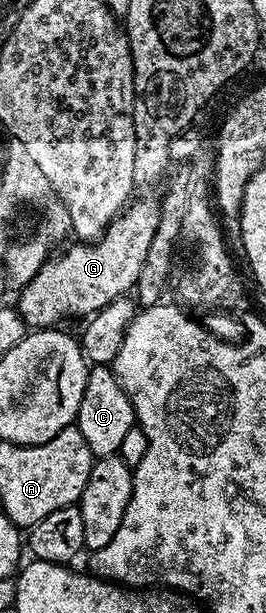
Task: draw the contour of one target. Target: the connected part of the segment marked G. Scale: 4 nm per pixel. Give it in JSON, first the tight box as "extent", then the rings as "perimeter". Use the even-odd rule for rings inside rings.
{"extent":[17,199,159,330],"perimeter":[[[136,199],[128,203],[123,211],[115,217],[115,220],[105,229],[102,236],[94,242],[75,242],[68,252],[60,256],[52,255],[37,270],[37,274],[28,284],[22,285],[17,303],[19,317],[23,319],[28,329],[38,330],[62,325],[62,320],[70,316],[83,316],[90,318],[102,310],[106,304],[113,302],[118,296],[126,296],[132,291],[133,286],[138,282],[138,275],[145,265],[145,256],[149,251],[153,234],[157,233],[159,216],[159,204],[146,204],[145,201]]]}

